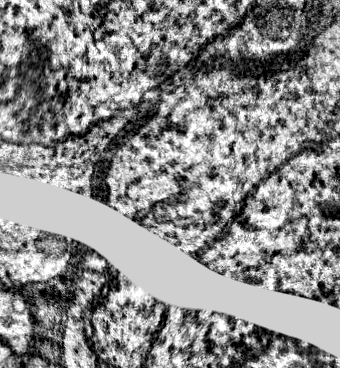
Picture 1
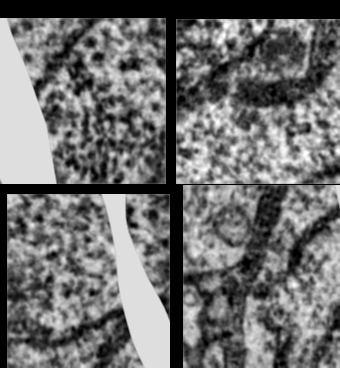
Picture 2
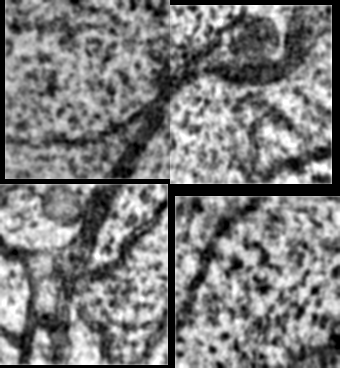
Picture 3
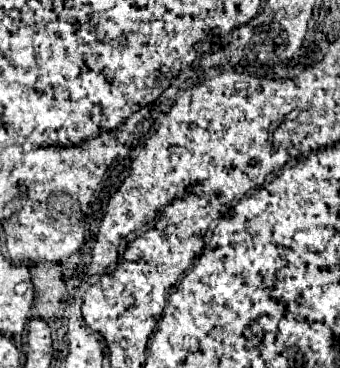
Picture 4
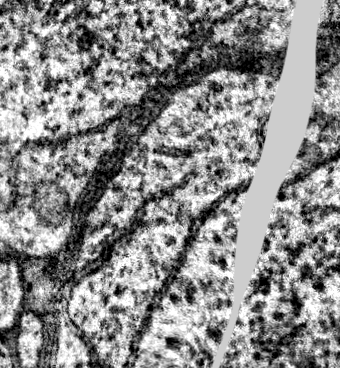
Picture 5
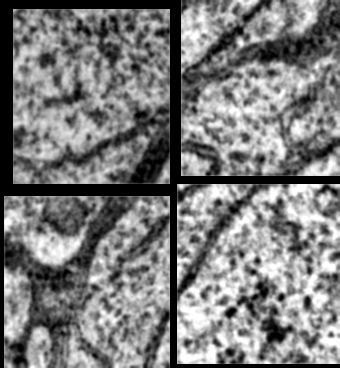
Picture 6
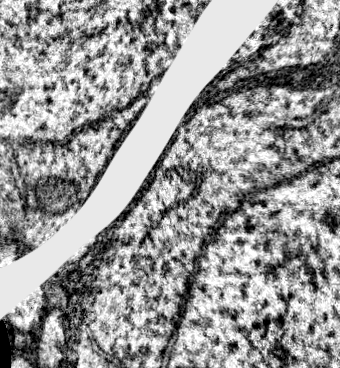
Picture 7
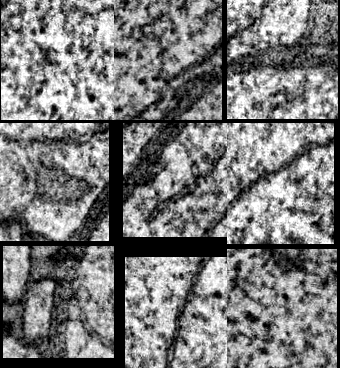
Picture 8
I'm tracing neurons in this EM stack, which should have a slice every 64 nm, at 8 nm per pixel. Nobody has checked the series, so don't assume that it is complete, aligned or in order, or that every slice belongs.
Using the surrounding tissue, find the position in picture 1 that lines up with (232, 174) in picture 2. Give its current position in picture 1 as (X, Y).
(225, 154)

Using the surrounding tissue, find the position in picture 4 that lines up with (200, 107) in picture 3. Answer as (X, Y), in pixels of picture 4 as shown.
(211, 108)

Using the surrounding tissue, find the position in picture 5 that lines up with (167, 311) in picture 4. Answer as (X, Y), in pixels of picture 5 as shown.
(156, 309)

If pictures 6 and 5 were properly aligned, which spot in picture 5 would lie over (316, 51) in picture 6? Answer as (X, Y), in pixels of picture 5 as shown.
(322, 68)

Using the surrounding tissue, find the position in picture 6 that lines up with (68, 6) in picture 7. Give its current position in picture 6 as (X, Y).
(89, 19)

